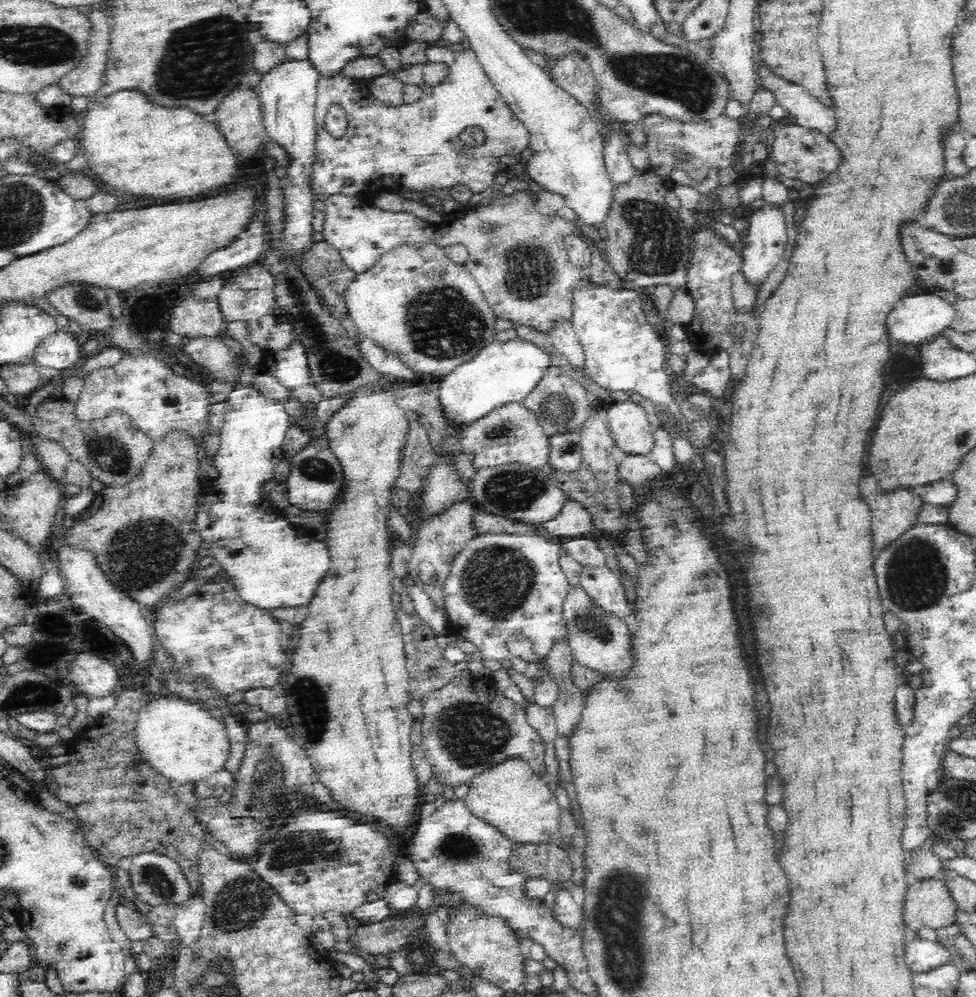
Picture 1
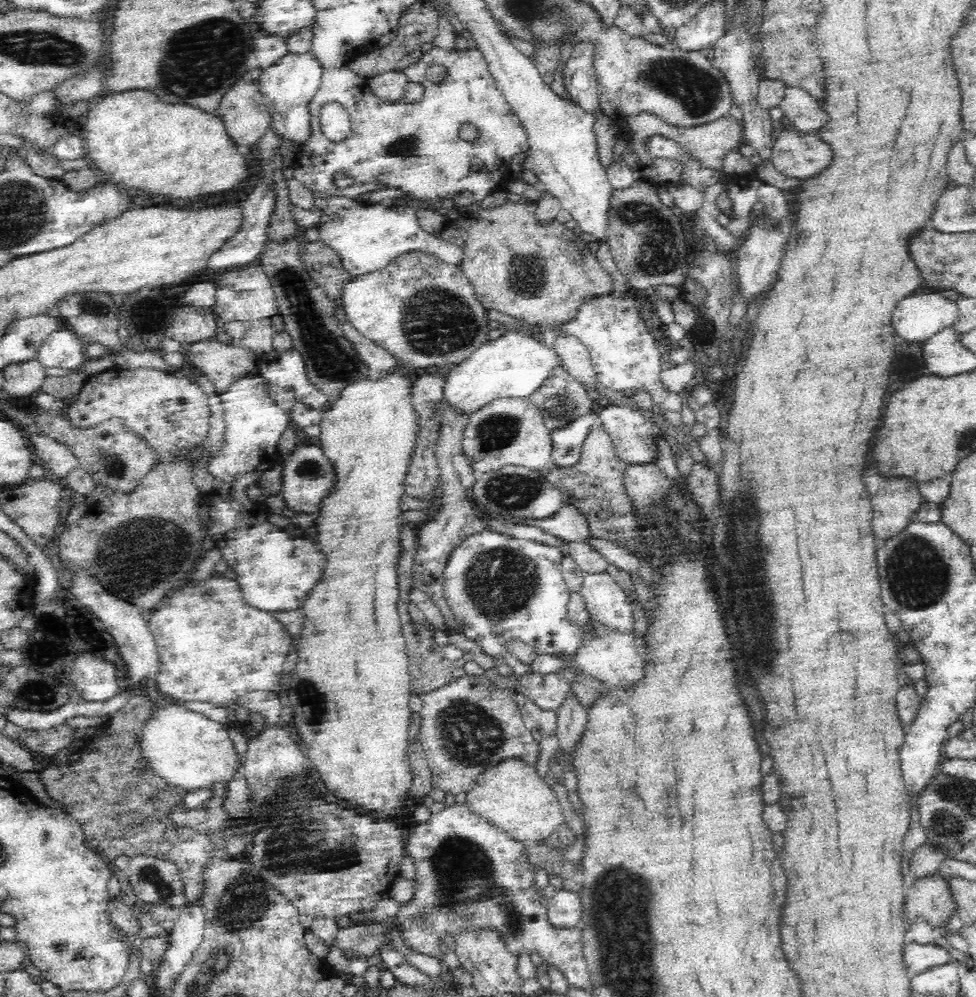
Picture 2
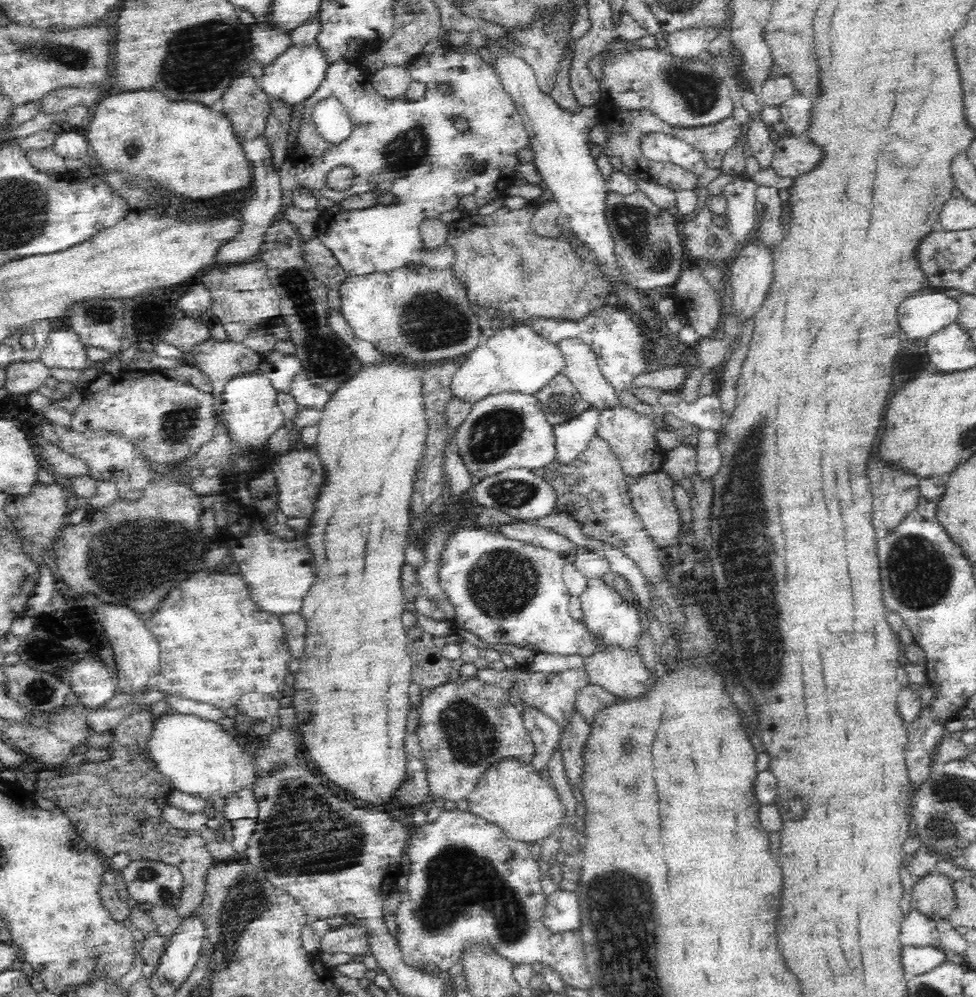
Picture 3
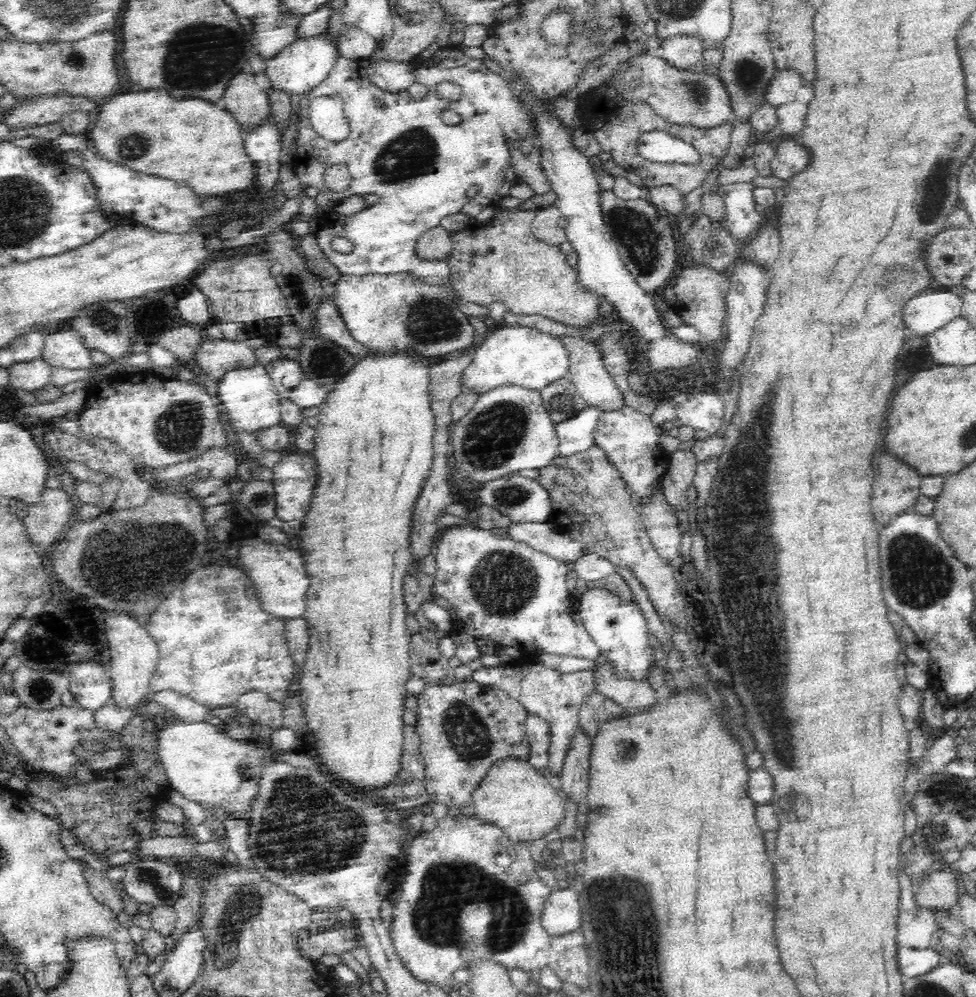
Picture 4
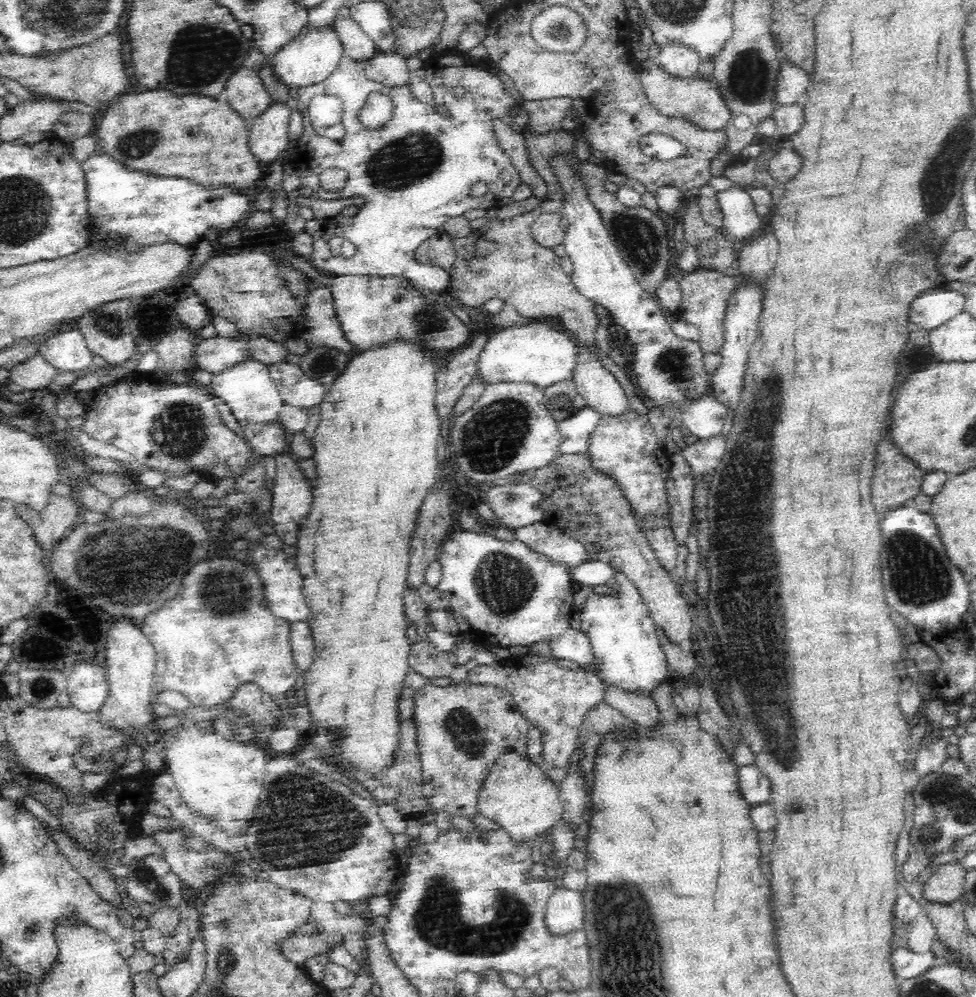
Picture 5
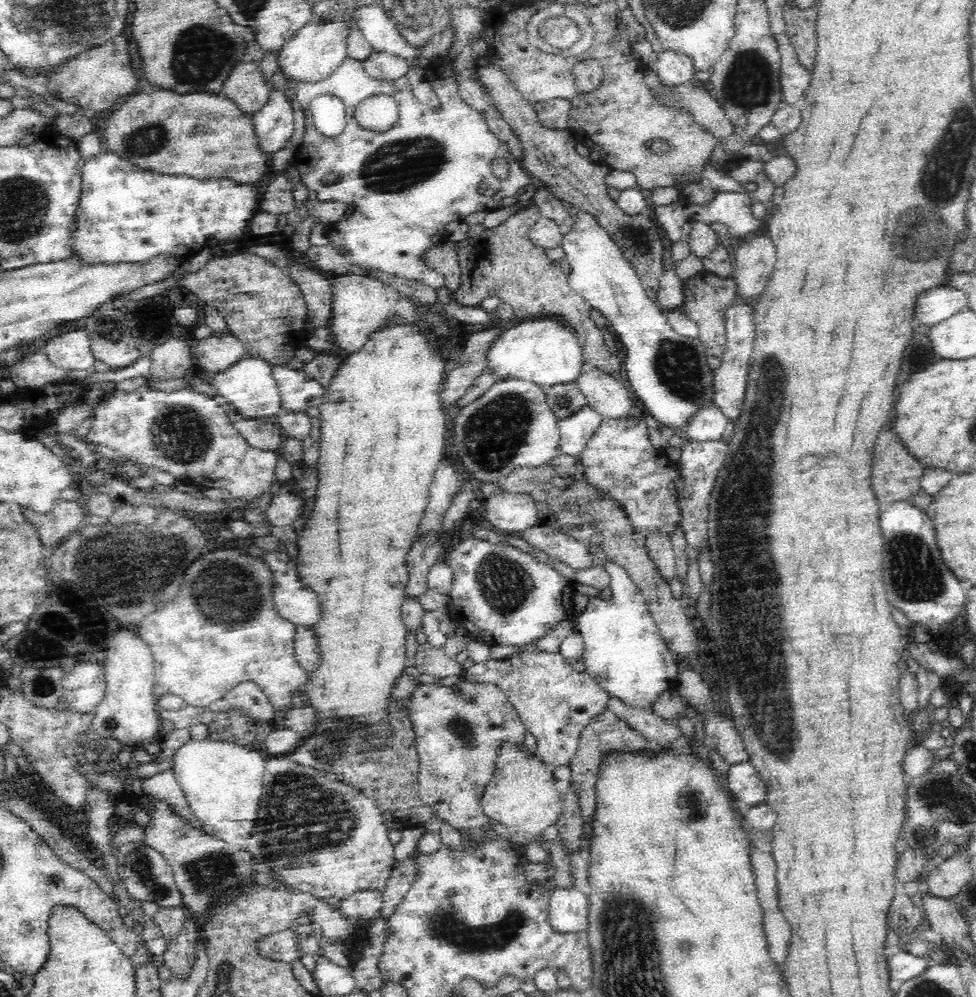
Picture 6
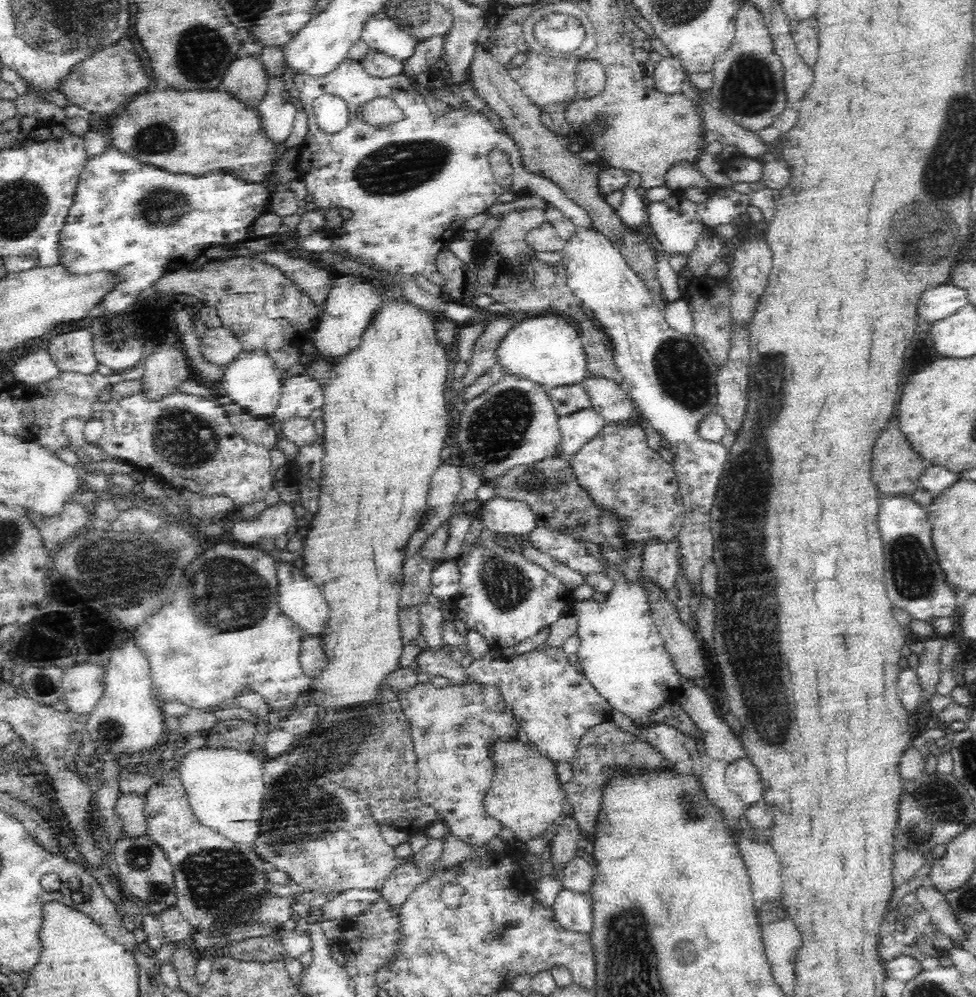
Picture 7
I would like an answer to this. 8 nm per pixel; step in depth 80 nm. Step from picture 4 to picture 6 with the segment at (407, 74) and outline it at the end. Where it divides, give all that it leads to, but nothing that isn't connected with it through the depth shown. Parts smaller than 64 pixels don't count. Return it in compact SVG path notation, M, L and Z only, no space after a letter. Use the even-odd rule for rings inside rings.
M376 53L363 61L363 68L370 78L385 80L390 85L408 74L413 62L394 54Z

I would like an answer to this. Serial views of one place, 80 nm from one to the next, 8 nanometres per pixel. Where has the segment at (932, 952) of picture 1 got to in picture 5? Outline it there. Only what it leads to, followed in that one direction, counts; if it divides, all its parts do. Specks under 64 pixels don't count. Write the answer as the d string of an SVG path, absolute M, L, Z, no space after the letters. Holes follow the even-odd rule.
M904 947L896 948L892 952L892 969L896 976L908 979L915 976L922 976L930 968L936 966L936 956L930 952L919 954Z

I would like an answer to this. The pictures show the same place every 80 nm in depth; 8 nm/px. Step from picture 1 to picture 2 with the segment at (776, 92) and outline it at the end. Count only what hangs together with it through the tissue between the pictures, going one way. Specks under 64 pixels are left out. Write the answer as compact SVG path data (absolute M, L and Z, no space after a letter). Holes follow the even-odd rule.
M786 85L779 107L783 110L784 116L790 120L790 127L805 133L822 132L830 122L826 108L820 102L816 102L804 88Z

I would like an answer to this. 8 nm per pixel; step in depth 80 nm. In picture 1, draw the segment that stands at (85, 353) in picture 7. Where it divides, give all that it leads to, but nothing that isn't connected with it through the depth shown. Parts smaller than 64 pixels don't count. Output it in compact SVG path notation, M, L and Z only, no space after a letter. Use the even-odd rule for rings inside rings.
M60 328L44 337L36 348L34 362L38 366L65 371L82 363L85 356L81 347L72 333Z

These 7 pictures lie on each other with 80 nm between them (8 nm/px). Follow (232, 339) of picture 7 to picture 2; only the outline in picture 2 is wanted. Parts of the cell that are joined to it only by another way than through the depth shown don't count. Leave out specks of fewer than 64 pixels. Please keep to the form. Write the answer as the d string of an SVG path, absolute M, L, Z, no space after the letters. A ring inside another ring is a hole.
M211 338L190 343L185 358L208 376L219 395L242 376L255 373L258 357L259 354L237 343L226 344Z

